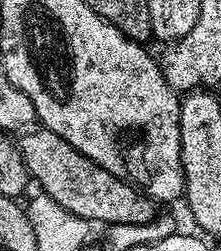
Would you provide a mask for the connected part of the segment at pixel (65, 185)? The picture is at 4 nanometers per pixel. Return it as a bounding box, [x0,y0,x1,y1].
[17,129,156,225]

